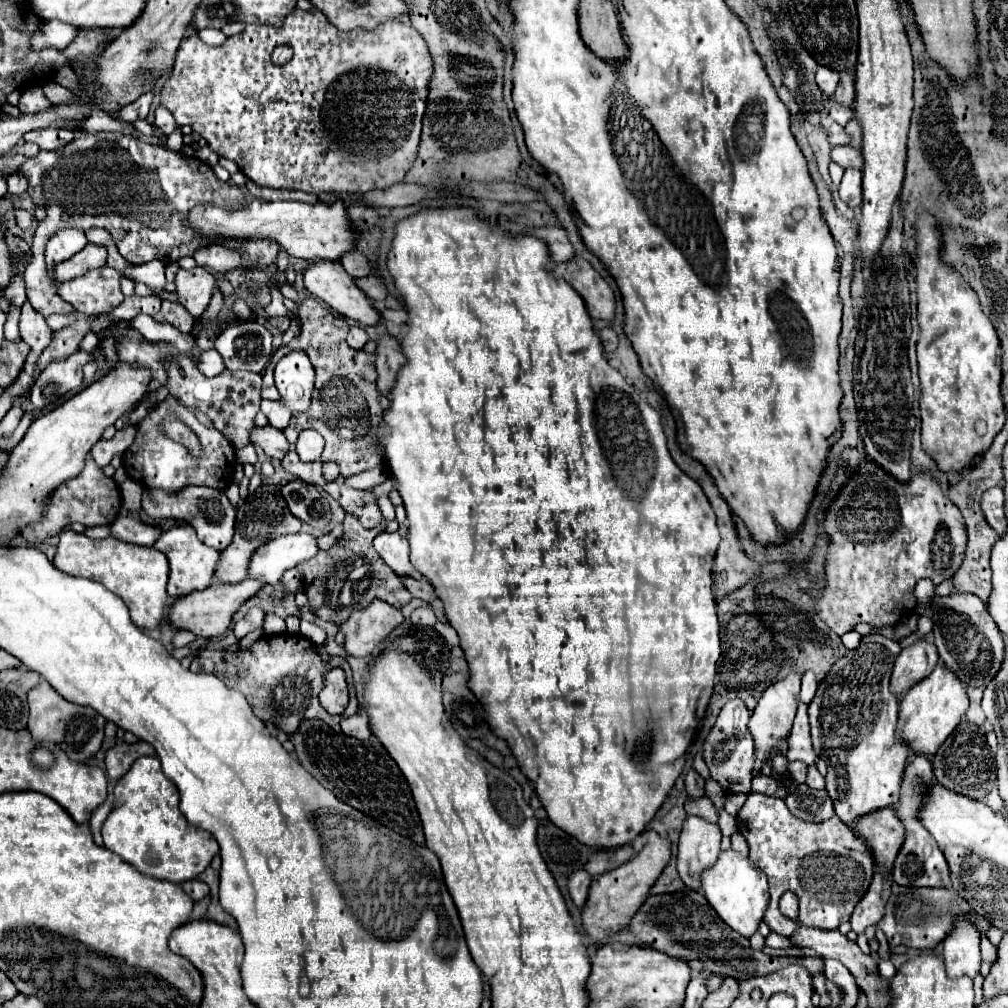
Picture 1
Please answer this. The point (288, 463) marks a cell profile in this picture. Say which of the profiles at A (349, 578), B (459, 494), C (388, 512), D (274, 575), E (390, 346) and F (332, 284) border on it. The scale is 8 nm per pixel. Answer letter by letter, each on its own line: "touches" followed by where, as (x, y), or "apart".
A: touches (361, 523)
B: touches (377, 431)
C: touches (380, 511)
D: apart
E: touches (376, 378)
F: touches (325, 305)

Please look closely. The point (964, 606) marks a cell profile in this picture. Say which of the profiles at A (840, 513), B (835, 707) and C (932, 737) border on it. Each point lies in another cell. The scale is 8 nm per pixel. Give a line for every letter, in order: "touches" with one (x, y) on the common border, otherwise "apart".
A: touches (914, 589)
B: apart
C: touches (953, 673)

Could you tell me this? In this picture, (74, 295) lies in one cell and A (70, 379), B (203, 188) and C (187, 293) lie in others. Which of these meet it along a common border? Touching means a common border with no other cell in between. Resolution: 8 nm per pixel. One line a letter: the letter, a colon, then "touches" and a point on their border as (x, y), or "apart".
A: apart
B: touches (63, 299)
C: apart

